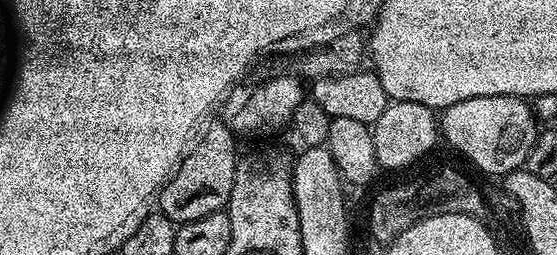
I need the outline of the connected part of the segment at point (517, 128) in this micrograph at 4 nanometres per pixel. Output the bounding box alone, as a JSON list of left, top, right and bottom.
[438,96,537,178]

